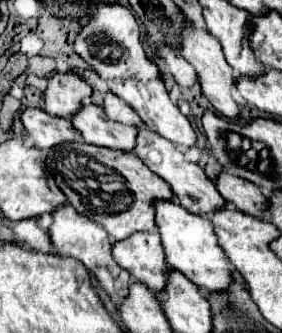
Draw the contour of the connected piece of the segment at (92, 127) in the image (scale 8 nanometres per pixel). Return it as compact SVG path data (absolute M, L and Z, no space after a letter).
M83 104L79 116L73 116L73 124L83 134L83 140L87 144L127 154L131 154L135 148L135 138L139 130L135 126L123 126L119 122L109 120L101 106Z

